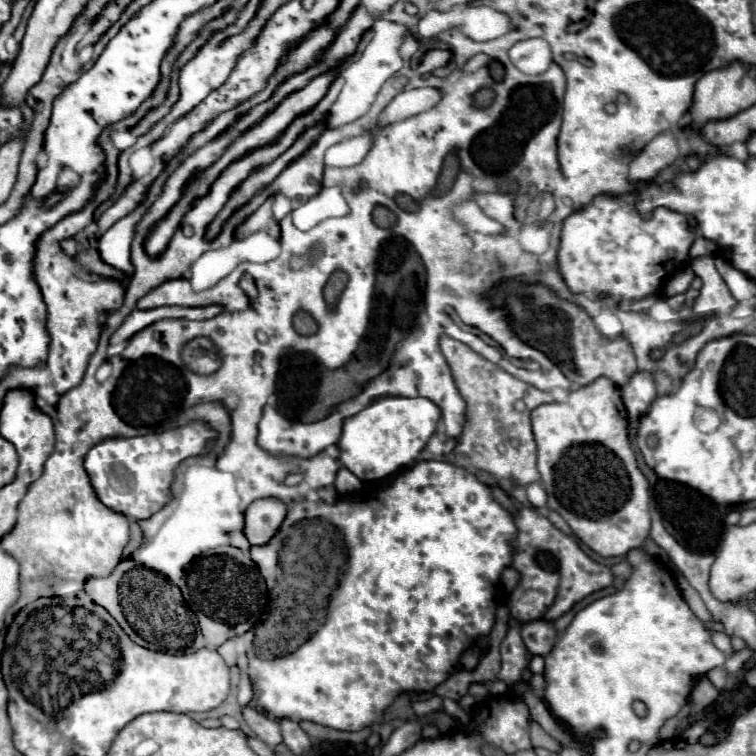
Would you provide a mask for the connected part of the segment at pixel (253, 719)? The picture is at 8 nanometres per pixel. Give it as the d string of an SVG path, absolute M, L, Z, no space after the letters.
M245 706L243 708L243 720L247 722L247 726L257 734L259 740L263 740L269 746L277 746L281 742L281 730L279 730L279 722L269 718L265 712L261 712L259 708L253 706Z

